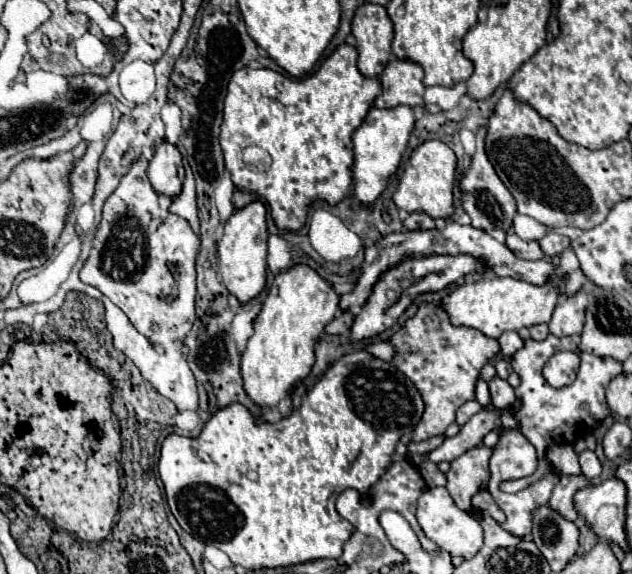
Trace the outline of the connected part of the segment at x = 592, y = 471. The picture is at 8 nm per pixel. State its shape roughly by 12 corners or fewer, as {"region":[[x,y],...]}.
{"region":[[591,450],[579,452],[581,472],[587,478],[601,474],[601,462]]}

